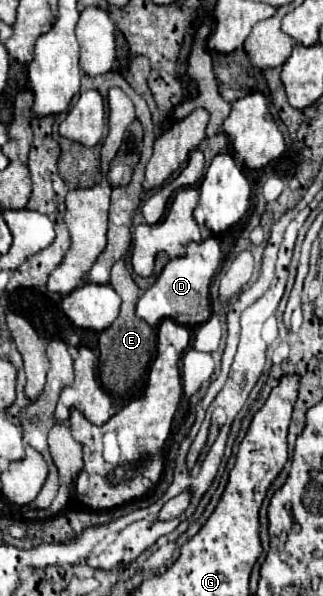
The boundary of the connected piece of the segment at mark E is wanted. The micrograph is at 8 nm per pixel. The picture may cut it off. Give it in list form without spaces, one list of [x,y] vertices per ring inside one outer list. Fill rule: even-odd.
[[[122,260],[114,262],[110,284],[120,294],[122,308],[120,308],[120,316],[116,318],[116,322],[112,322],[112,326],[100,334],[100,340],[98,340],[98,348],[100,348],[98,376],[100,376],[102,386],[108,392],[122,394],[122,392],[130,390],[136,384],[136,380],[148,370],[148,366],[156,354],[156,336],[154,336],[154,328],[136,316],[136,302],[140,298],[140,288],[132,280],[132,276]]]

